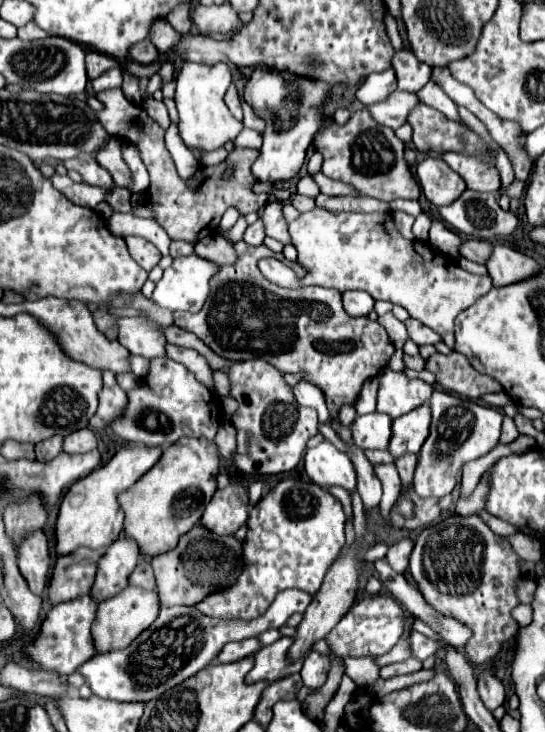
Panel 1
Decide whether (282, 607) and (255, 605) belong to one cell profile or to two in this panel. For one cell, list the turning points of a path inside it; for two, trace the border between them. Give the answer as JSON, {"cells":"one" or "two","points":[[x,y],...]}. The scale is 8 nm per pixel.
{"cells":"two","points":[[218,619],[232,620],[233,622],[250,622],[251,620],[258,619],[259,616],[266,615],[276,595],[288,589],[297,589],[313,595]]}

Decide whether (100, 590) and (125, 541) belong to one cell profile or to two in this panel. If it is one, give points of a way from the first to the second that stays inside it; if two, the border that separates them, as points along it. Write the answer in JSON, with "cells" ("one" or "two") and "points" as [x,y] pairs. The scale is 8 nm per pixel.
{"cells":"one","points":[[103,591]]}

